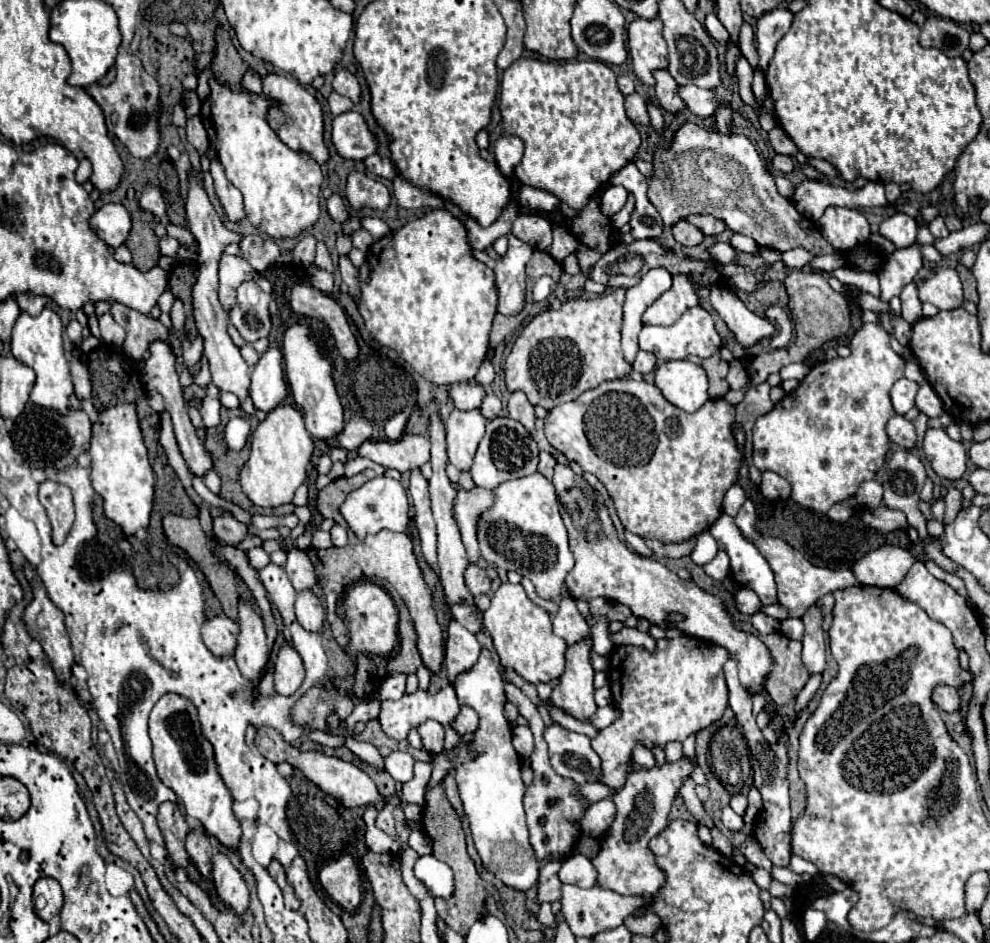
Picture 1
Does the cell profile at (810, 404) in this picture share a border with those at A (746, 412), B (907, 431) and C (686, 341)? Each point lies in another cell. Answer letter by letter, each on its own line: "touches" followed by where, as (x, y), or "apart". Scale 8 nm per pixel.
A: touches (753, 425)
B: touches (885, 430)
C: apart

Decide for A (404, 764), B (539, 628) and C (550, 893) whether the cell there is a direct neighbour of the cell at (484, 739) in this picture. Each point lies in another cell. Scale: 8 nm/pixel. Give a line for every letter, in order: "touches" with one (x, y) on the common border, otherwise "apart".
A: apart
B: touches (498, 662)
C: touches (537, 873)

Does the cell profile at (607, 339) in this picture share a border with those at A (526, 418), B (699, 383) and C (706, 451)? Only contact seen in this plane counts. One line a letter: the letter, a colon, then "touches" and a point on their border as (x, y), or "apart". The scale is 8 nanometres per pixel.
A: touches (526, 396)
B: apart
C: touches (589, 389)

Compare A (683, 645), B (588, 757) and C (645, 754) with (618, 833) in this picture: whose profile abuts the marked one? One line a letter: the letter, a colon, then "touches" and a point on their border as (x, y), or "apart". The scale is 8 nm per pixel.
A: touches (625, 775)
B: apart
C: touches (643, 765)

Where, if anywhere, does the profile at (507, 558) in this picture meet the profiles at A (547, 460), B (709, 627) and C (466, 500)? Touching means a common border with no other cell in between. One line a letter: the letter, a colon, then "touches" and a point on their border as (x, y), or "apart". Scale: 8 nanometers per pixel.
A: touches (542, 475)
B: touches (566, 531)
C: touches (477, 521)

